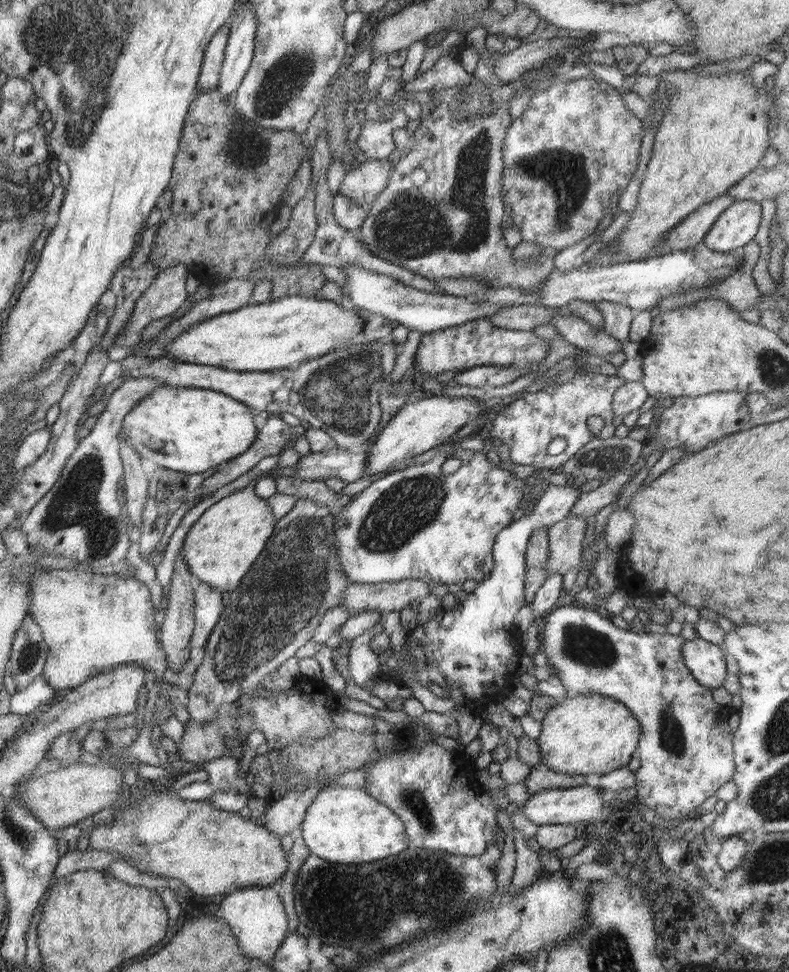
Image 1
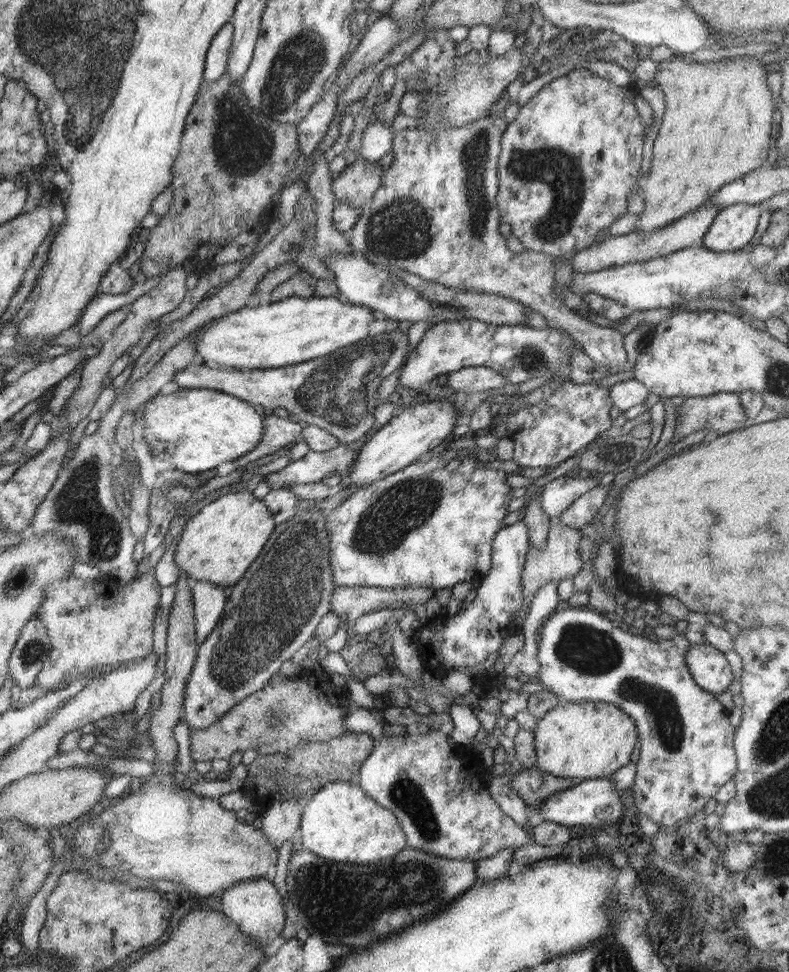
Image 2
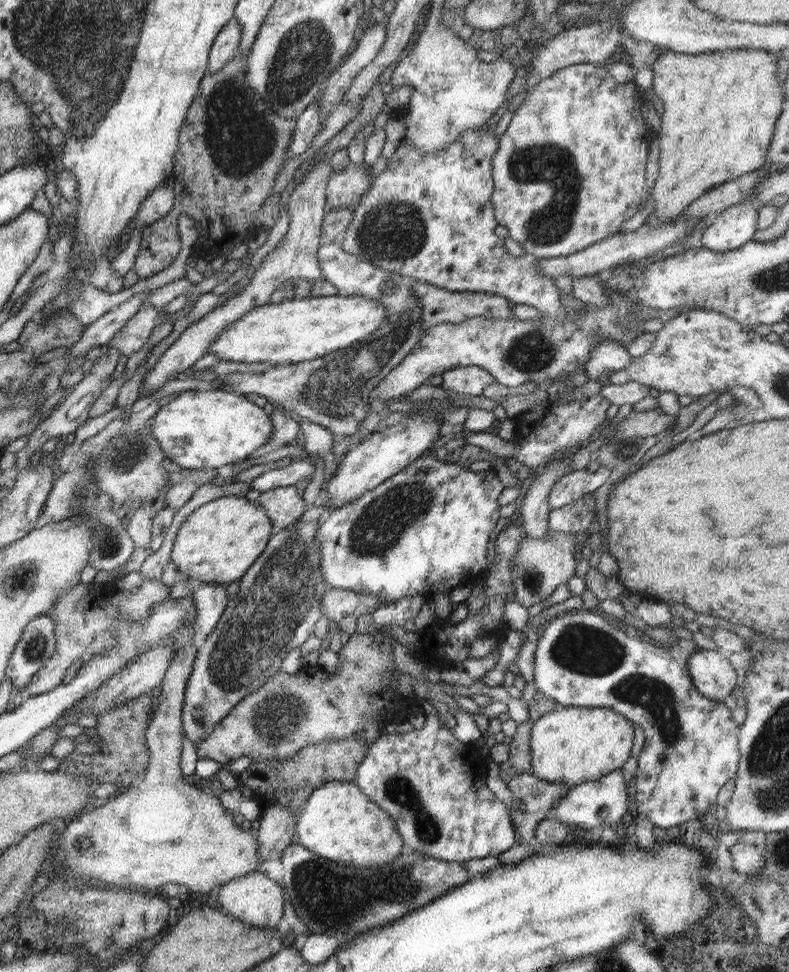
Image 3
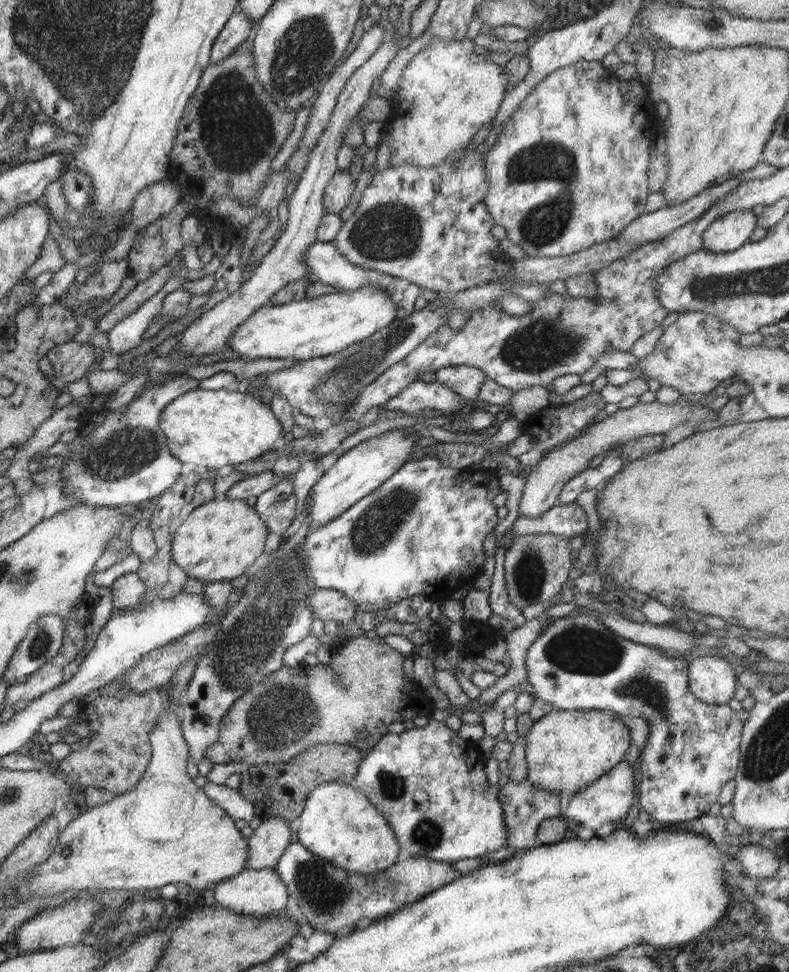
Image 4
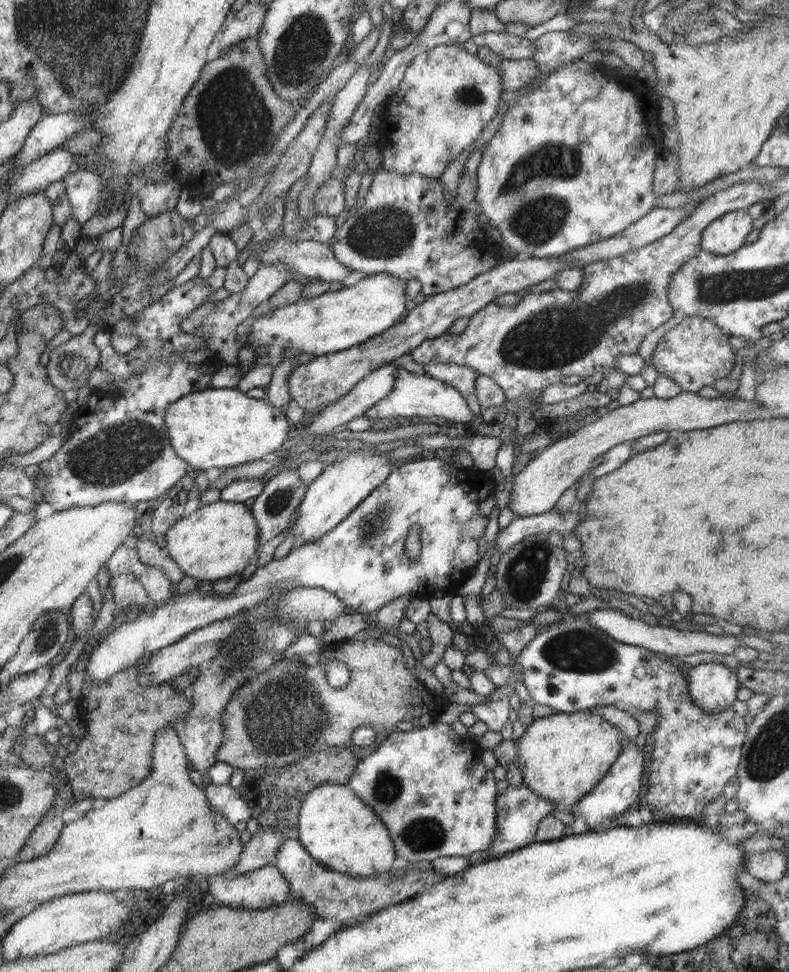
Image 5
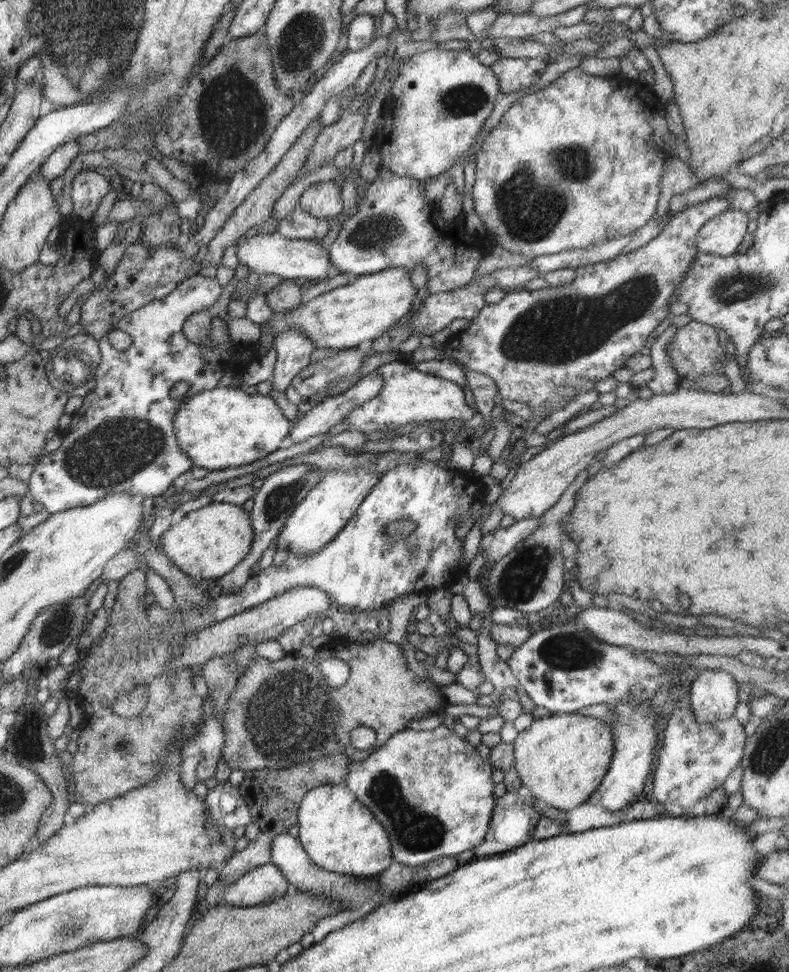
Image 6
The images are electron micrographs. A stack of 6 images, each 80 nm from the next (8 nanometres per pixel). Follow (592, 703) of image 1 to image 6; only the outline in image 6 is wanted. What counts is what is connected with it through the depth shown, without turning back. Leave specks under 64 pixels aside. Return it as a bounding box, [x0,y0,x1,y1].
[513,713,614,811]

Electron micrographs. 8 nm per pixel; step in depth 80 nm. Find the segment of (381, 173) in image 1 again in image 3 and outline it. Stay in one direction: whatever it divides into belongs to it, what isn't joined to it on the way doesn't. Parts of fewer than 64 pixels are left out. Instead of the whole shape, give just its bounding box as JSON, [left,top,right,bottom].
[325,162,374,209]

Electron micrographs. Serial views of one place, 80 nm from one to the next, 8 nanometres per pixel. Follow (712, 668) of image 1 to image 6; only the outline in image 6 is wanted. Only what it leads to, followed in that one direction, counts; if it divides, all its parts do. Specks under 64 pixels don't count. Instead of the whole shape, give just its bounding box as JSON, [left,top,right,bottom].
[690,670,739,724]

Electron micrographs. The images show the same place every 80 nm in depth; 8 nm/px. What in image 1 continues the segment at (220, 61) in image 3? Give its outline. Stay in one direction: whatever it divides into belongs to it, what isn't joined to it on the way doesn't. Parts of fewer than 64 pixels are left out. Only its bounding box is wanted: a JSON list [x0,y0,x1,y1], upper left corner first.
[199,24,231,91]

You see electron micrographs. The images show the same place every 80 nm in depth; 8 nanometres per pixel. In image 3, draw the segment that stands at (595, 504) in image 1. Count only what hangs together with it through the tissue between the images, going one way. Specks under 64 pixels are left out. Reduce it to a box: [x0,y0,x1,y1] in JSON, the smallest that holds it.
[548,495,596,534]

